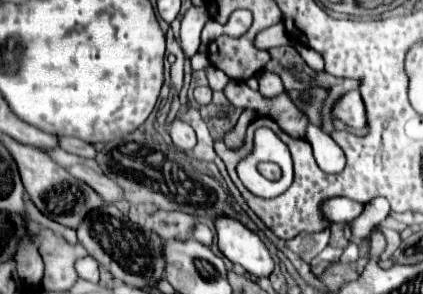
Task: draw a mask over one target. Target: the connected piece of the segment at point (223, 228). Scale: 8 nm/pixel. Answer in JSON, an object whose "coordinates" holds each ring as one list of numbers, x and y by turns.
{"coordinates":[[218,217,216,221,218,247,226,259,242,265,250,275,268,277,274,271,274,261,264,241,246,229,240,221]]}

